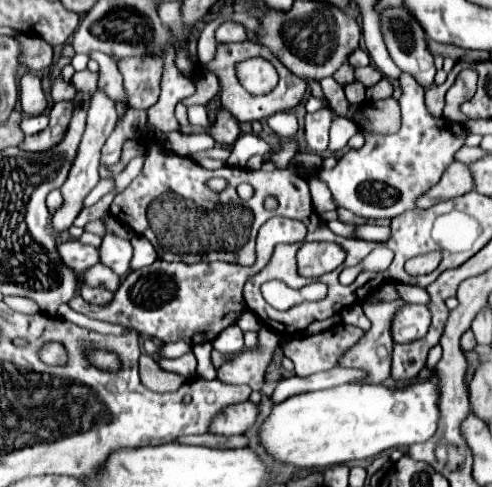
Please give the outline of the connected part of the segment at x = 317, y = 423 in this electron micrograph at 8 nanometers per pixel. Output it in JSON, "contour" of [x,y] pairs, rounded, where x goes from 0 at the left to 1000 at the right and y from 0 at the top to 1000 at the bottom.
{"contour":[[[884,778],[831,791],[823,799],[799,799],[787,791],[746,791],[746,786],[705,786],[657,803],[608,807],[555,836],[555,848],[530,873],[535,918],[575,951],[596,951],[608,959],[661,959],[685,951],[709,951],[730,943],[750,943],[787,922],[827,922],[843,910],[864,910],[888,889],[892,873],[892,786]]]}

